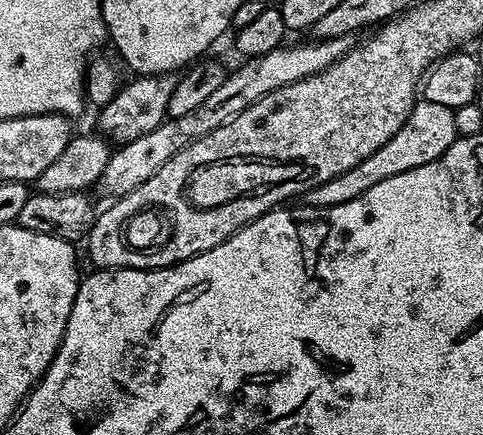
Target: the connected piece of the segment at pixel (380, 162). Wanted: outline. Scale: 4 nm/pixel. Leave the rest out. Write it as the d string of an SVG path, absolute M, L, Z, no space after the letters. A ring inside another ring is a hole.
M423 97L417 98L415 105L412 107L410 117L406 117L406 125L382 145L382 149L374 149L366 161L354 165L354 169L346 169L338 177L330 177L330 181L322 181L314 189L310 189L302 196L303 206L306 207L333 207L342 205L378 185L378 181L386 181L386 177L398 177L398 173L407 173L409 169L418 169L418 165L430 165L450 145L454 145L457 138L456 134L456 112L446 105L438 105L438 101L426 101Z

